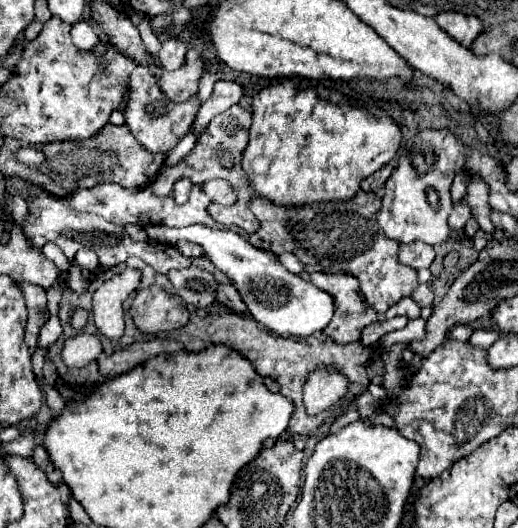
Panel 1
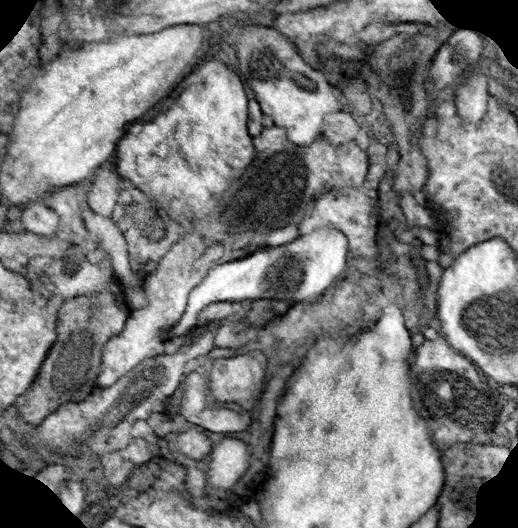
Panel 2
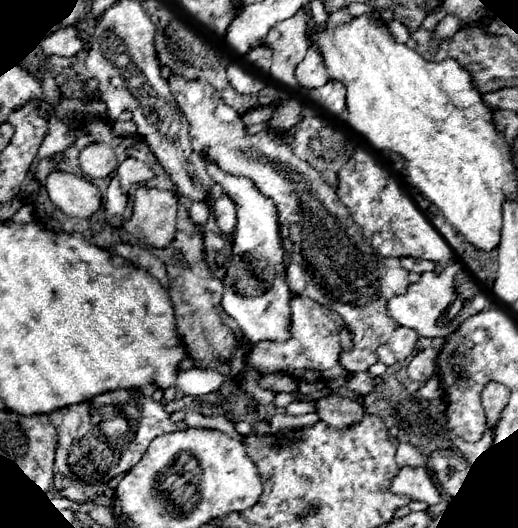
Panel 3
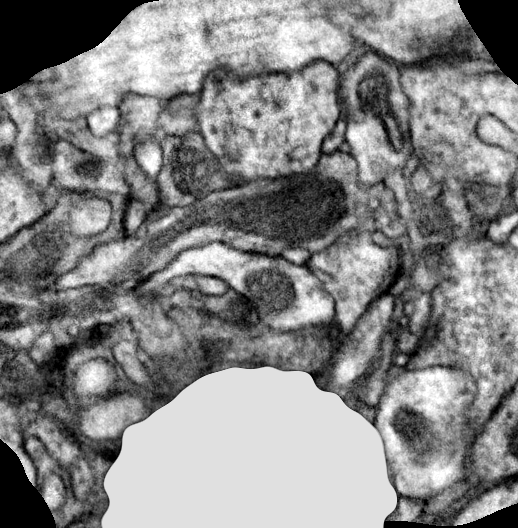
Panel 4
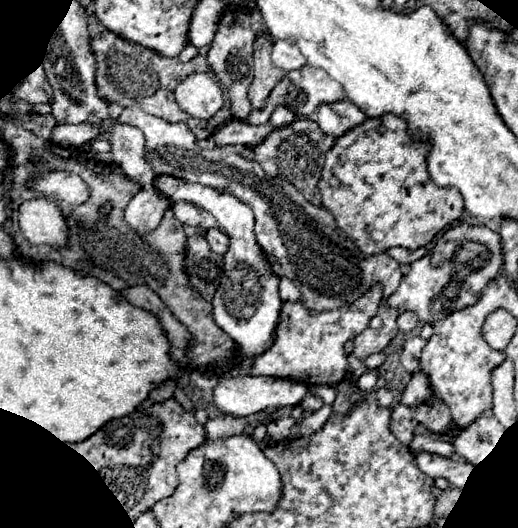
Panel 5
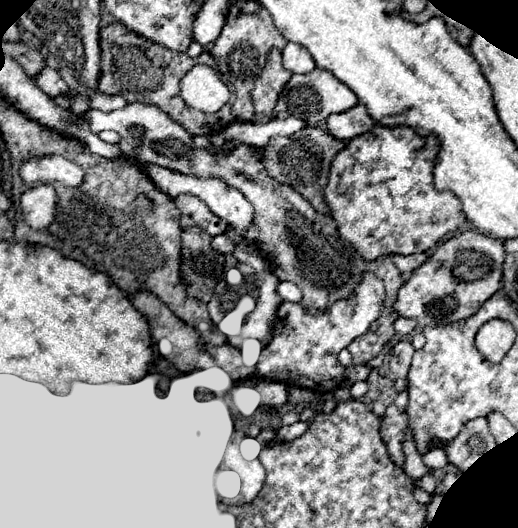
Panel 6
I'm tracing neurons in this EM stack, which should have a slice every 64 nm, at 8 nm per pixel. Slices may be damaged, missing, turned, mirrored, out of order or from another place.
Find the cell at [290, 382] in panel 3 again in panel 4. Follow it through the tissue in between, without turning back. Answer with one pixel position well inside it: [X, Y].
[351, 363]

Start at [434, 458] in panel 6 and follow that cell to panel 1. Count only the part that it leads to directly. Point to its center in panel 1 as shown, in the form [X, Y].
[481, 339]

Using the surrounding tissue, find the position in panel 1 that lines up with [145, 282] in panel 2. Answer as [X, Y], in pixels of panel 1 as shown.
[180, 180]

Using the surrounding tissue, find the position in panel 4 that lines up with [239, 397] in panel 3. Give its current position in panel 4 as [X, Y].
[374, 350]

